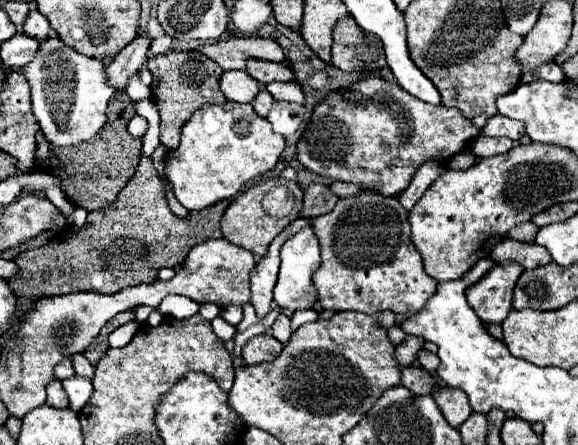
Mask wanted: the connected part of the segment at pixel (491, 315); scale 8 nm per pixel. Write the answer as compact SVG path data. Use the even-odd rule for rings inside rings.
M501 262L467 290L467 300L483 324L501 324L507 318L511 312L511 292L521 272L519 264Z

